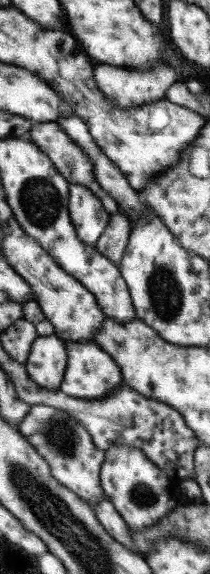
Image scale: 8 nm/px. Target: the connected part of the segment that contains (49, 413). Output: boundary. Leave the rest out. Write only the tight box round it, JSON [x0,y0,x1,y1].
[16,403,105,507]

